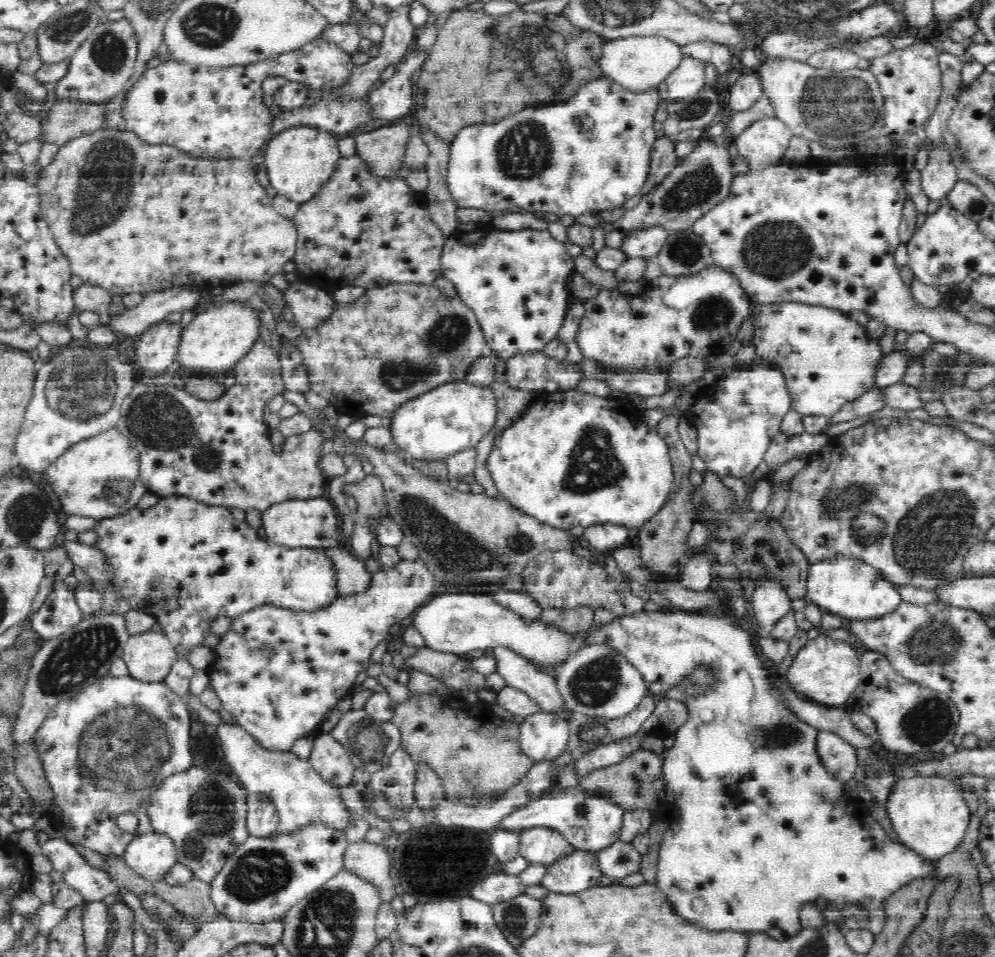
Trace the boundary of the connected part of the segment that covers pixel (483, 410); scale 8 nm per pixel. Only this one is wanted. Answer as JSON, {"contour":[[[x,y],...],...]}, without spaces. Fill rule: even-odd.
{"contour":[[[467,383],[440,386],[430,393],[422,394],[409,402],[401,404],[390,421],[392,440],[400,452],[406,452],[416,461],[444,461],[461,450],[475,448],[478,441],[494,428],[497,421],[497,401],[492,390],[483,390]]]}

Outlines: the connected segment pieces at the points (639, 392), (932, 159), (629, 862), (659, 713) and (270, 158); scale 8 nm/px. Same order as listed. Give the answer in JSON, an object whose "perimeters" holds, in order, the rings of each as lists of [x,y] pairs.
{"perimeters":[[[[584,361],[585,378],[597,375],[598,378],[608,378],[610,387],[618,392],[632,394],[640,398],[654,398],[664,396],[670,389],[671,376],[669,373],[612,373],[606,369],[605,372],[598,372],[594,369],[594,361]]],[[[930,148],[929,161],[921,171],[921,185],[931,200],[949,198],[958,182],[956,169],[950,162],[948,150]]],[[[619,841],[606,852],[598,853],[597,857],[602,875],[612,879],[614,884],[632,878],[642,868],[641,854],[630,843]]],[[[664,698],[655,704],[653,713],[642,728],[644,736],[665,737],[678,734],[689,721],[689,710],[686,705]]],[[[296,127],[276,134],[262,154],[276,196],[298,206],[309,204],[314,197],[320,196],[321,190],[333,180],[343,157],[336,139],[332,134],[312,127]]]]}

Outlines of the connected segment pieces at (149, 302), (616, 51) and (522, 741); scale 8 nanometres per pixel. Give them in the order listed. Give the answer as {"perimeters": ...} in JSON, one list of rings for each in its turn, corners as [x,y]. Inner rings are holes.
{"perimeters":[[[[176,288],[176,290],[158,291],[157,293],[150,292],[144,295],[143,300],[134,306],[134,308],[126,309],[122,313],[116,315],[108,315],[102,319],[102,324],[107,327],[108,331],[112,332],[120,338],[134,338],[135,340],[148,332],[152,326],[164,321],[168,314],[173,312],[186,312],[192,310],[199,303],[199,292]]],[[[637,36],[604,41],[598,66],[603,76],[622,86],[628,93],[640,94],[656,89],[684,60],[681,46],[664,37]]],[[[540,711],[519,721],[519,744],[530,761],[544,765],[566,753],[570,726],[564,719]]]]}

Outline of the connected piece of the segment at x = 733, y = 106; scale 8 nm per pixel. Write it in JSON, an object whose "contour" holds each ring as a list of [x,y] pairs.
{"contour":[[[742,70],[739,79],[730,89],[730,113],[735,115],[747,110],[762,96],[763,88],[758,73]]]}

